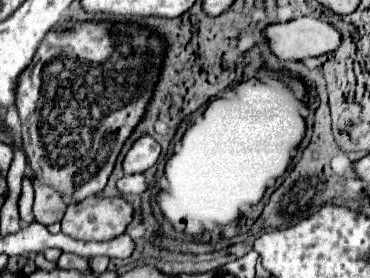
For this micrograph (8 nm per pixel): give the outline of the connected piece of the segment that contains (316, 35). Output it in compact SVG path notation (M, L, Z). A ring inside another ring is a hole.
M296 18L290 22L268 24L262 30L270 52L280 60L304 60L334 50L340 44L340 32L328 22L316 18Z

